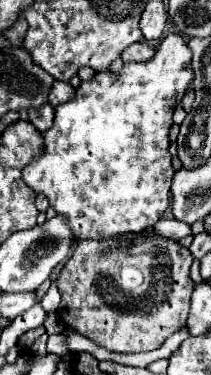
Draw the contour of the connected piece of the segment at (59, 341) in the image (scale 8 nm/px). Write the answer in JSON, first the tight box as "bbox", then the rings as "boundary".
{"bbox":[48,333,70,357],"boundary":[[[58,333],[58,335],[48,337],[48,353],[60,355],[60,357],[64,357],[64,355],[70,353],[70,349],[68,349],[68,345],[66,345],[66,337],[64,337],[64,333]]]}

